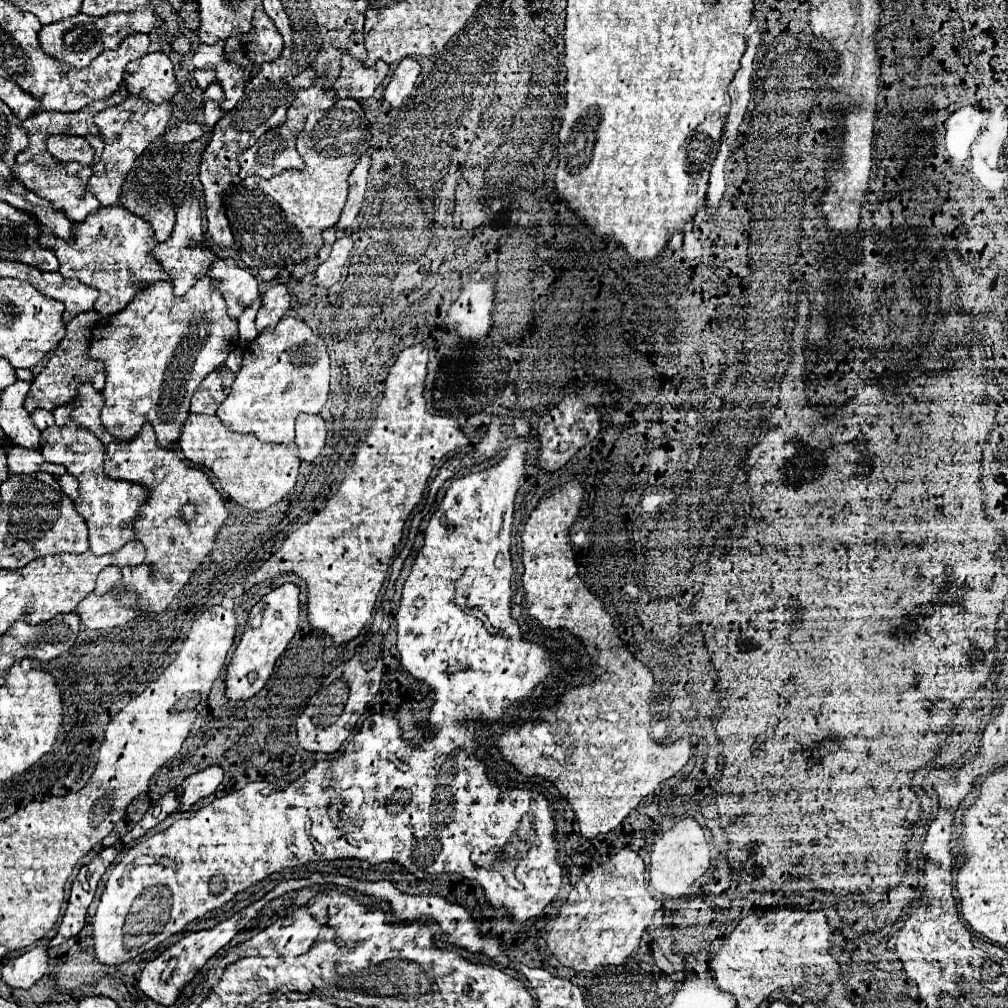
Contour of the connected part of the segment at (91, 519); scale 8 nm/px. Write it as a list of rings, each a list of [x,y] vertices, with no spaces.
[[[64,425],[64,427],[48,427],[42,431],[40,451],[46,461],[64,463],[68,473],[72,473],[80,481],[80,497],[74,501],[78,513],[86,519],[90,531],[90,547],[94,555],[104,555],[120,549],[128,541],[136,541],[134,521],[138,515],[138,507],[146,501],[148,489],[140,483],[116,481],[104,473],[104,443],[92,435],[86,427]]]

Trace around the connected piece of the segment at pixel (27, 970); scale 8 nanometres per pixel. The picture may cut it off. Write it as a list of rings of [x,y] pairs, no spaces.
[[[36,945],[26,953],[6,961],[2,965],[2,979],[8,985],[18,985],[18,989],[30,989],[48,967],[48,953],[44,945]]]

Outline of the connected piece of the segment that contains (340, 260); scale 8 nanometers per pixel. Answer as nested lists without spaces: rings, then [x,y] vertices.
[[[350,235],[338,237],[328,259],[314,271],[314,285],[332,287],[334,283],[338,283],[340,275],[344,275],[344,265],[350,259],[352,247],[354,247],[354,239]]]

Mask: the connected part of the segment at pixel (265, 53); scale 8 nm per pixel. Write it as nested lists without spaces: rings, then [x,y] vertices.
[[[264,7],[254,11],[252,25],[254,31],[248,35],[226,39],[226,55],[246,69],[246,81],[250,81],[260,71],[260,63],[276,59],[282,47],[282,39],[276,27],[270,25],[270,17],[266,15]]]

